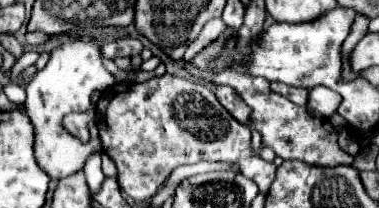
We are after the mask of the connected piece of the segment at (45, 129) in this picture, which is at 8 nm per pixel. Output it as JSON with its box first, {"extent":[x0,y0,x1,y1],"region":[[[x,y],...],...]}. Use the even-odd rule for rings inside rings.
{"extent":[25,38,115,178],"region":[[[75,38],[51,52],[51,58],[43,70],[39,70],[31,82],[27,84],[27,100],[25,100],[25,110],[27,116],[33,124],[35,134],[34,155],[37,162],[41,162],[41,168],[51,178],[65,178],[71,176],[79,170],[83,170],[87,158],[95,152],[101,150],[99,140],[93,142],[81,142],[73,134],[69,134],[61,120],[63,114],[71,112],[90,112],[93,104],[91,94],[99,86],[113,86],[115,80],[113,76],[105,70],[103,66],[103,56],[101,56],[101,44],[97,40],[81,40]]]}

